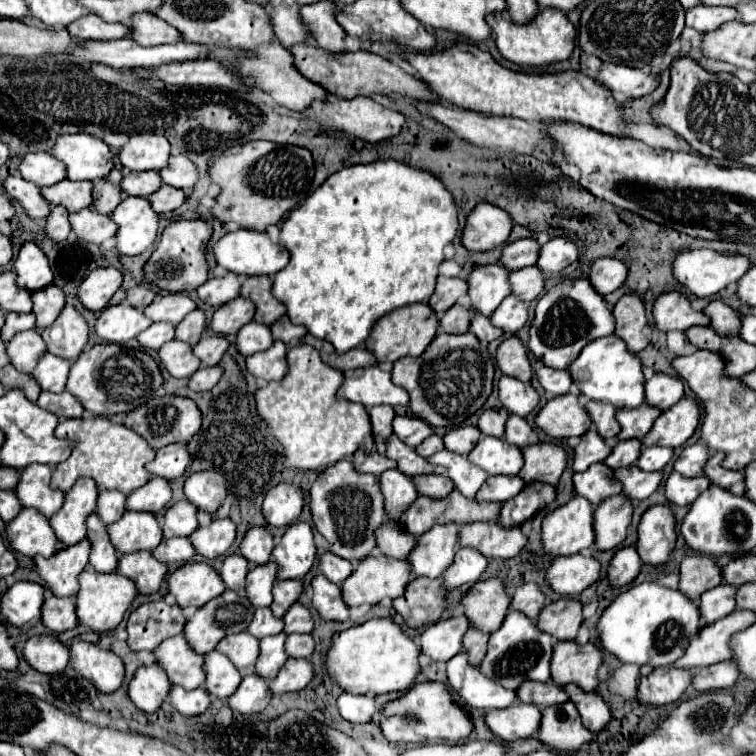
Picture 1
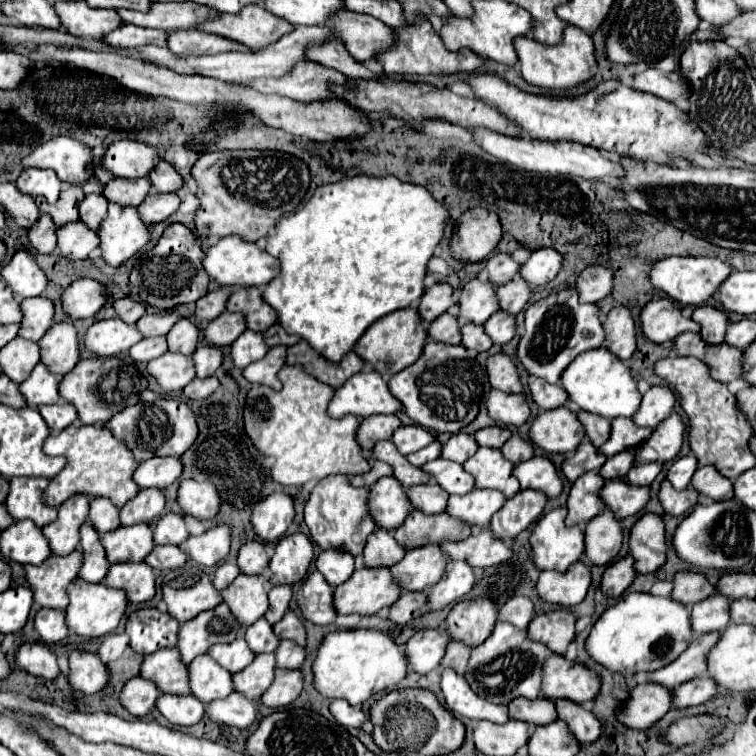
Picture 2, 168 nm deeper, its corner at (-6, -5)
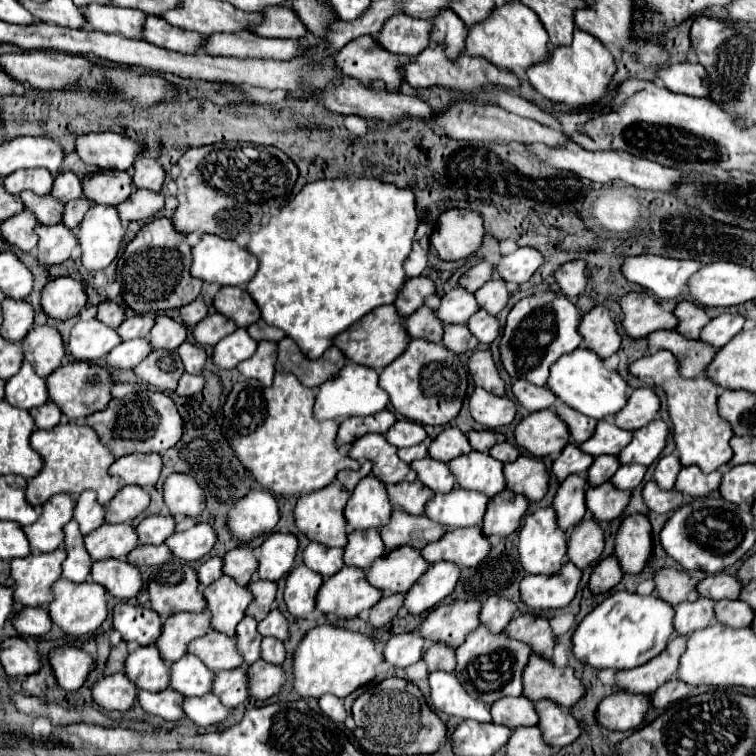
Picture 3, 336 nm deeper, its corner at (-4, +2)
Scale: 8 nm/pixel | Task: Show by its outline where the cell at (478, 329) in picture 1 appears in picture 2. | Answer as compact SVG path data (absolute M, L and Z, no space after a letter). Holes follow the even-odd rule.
M465 323L461 325L461 345L465 349L471 349L471 351L487 351L493 343L491 339L485 335L483 327L481 325L475 325L475 323Z

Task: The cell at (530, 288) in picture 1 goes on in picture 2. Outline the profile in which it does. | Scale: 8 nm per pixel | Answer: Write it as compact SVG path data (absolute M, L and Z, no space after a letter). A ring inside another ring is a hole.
M521 277L511 279L509 283L497 287L497 299L499 299L499 309L509 311L511 315L517 315L529 301L533 289L527 281Z

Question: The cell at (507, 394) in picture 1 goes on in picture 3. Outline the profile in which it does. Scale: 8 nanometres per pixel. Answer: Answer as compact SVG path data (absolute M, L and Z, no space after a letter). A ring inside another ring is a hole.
M475 388L471 398L469 398L469 406L471 406L471 416L485 424L487 428L497 428L497 426L505 426L511 424L515 418L515 402L507 396L495 396L491 392L485 392L483 388Z

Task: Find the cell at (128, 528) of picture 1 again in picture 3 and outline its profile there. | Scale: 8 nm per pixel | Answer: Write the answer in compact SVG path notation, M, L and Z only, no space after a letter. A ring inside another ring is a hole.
M103 524L95 532L85 536L87 552L93 560L125 558L139 544L139 536L133 524Z

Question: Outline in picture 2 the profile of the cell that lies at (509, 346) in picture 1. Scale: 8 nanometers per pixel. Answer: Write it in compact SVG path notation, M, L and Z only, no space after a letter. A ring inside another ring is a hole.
M503 353L491 355L487 359L485 371L489 377L489 385L493 389L507 391L507 393L521 393L523 391L523 385L521 385L519 375L517 375L517 367L507 355L503 355Z

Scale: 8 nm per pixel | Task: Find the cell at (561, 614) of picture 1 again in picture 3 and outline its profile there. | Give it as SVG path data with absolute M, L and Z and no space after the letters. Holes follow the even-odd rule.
M519 614L509 622L509 626L503 630L507 636L515 636L515 640L523 640L525 644L531 644L533 652L539 656L551 658L553 648L557 644L557 636L551 630L551 624L547 618L537 614Z

